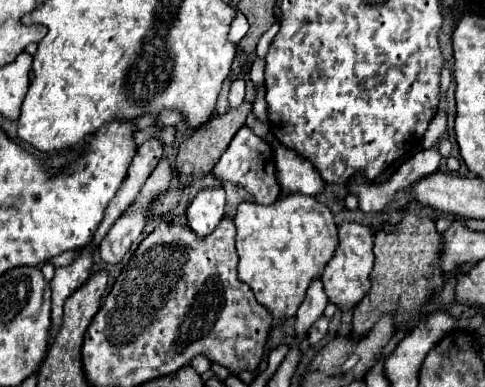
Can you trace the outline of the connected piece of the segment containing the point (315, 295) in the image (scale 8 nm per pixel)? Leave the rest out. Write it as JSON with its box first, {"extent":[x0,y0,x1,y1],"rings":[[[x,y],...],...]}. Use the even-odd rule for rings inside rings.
{"extent":[296,278,328,340],"rings":[[[316,278],[310,282],[306,298],[296,312],[296,340],[302,340],[306,336],[312,322],[316,322],[316,318],[322,316],[326,304],[328,304],[328,298],[324,292],[322,278]]]}

